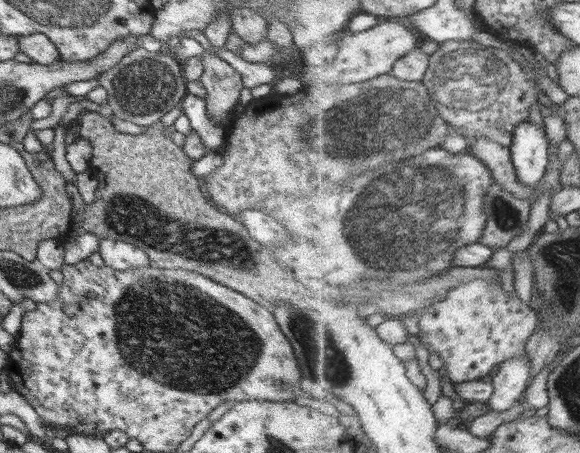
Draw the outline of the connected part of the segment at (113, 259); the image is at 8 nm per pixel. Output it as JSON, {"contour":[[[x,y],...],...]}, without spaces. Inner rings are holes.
{"contour":[[[101,238],[98,252],[104,264],[115,270],[130,270],[153,265],[150,258],[140,248],[119,240]]]}

